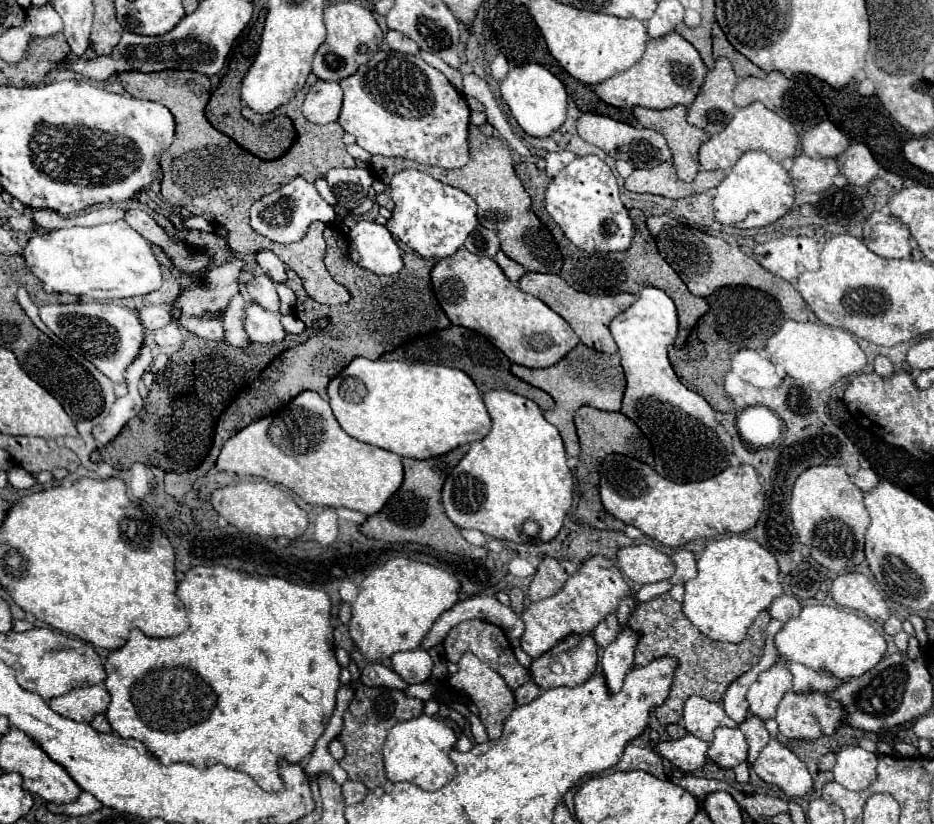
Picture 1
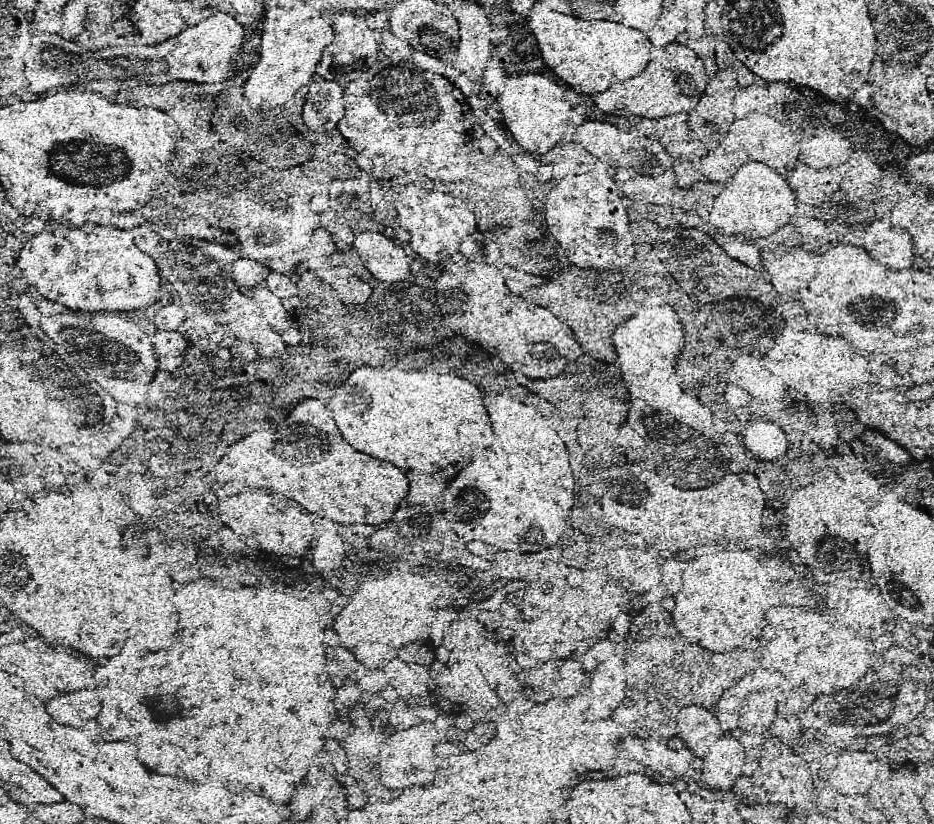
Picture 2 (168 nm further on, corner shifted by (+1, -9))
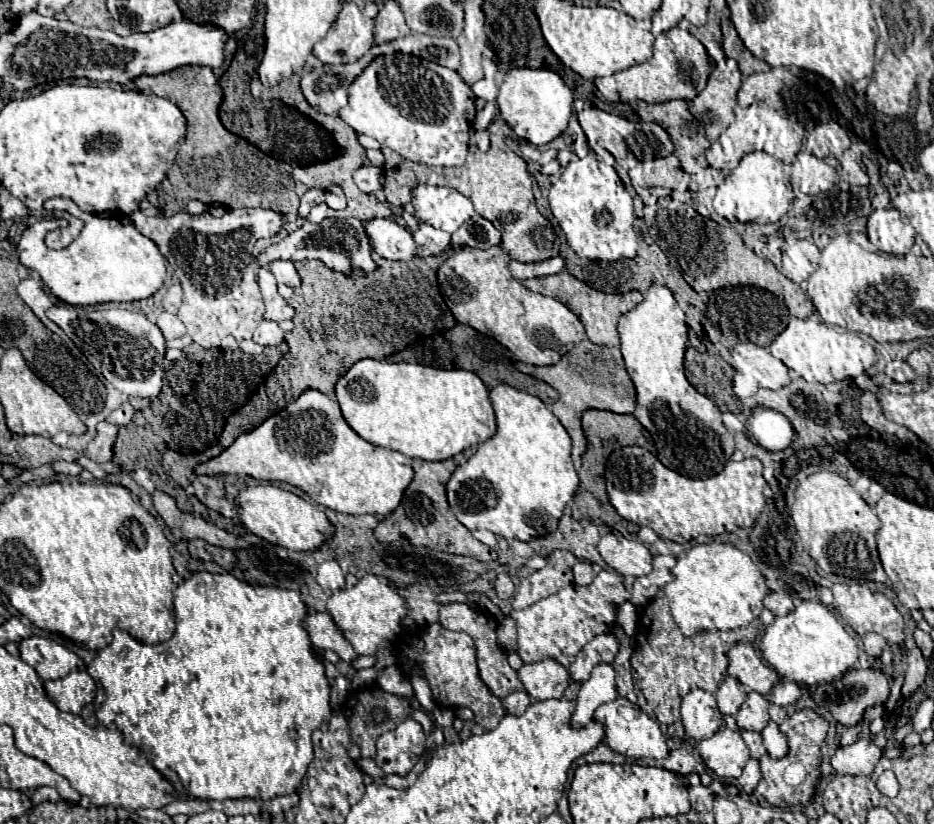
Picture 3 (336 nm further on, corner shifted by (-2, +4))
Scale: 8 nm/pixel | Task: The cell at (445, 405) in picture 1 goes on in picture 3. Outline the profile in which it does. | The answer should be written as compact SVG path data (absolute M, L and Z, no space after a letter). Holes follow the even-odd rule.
M360 360L336 384L340 410L348 426L366 442L382 448L402 452L408 458L420 460L448 460L462 450L480 444L494 436L496 418L488 398L488 388L482 380L468 370L440 370L422 364L386 362L386 360Z

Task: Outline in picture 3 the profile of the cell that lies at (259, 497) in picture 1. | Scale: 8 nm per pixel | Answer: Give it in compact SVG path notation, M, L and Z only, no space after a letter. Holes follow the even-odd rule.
M272 484L246 488L238 494L236 502L240 506L242 524L252 534L266 540L272 546L282 546L282 548L300 550L300 552L312 552L312 550L318 550L336 532L334 524L326 518L326 514L320 508L316 508L312 502L302 500L300 496L296 496L288 490L276 488Z

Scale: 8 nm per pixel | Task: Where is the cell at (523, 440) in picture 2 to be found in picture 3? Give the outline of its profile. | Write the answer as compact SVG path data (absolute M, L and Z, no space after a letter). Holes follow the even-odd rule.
M508 384L490 390L498 430L478 452L458 466L446 486L454 516L468 530L490 530L506 540L530 542L556 530L564 506L578 490L578 474L570 458L570 436L548 406Z

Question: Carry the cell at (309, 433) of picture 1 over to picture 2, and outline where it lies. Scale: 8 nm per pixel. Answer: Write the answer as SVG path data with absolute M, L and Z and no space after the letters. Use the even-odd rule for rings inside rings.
M299 399L293 411L285 419L273 425L263 425L251 435L243 437L241 441L235 441L227 449L223 459L207 473L205 481L207 483L237 481L245 487L267 489L267 491L281 493L285 497L295 499L309 513L325 517L329 521L337 521L337 523L363 521L369 525L381 525L391 513L393 505L407 493L407 487L409 487L405 471L401 467L353 449L339 435L331 413L315 399Z

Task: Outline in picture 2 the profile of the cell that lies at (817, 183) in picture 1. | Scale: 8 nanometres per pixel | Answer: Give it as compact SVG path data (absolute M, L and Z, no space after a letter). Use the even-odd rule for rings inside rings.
M795 163L795 167L787 173L787 181L797 201L805 205L819 203L833 195L839 185L839 177L831 169L811 169L807 163Z

